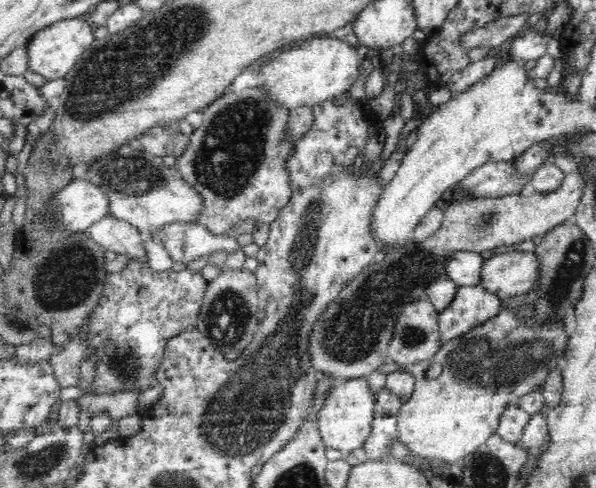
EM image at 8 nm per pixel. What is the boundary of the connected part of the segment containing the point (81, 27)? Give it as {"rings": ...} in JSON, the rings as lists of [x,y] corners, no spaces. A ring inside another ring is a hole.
{"rings":[[[80,17],[59,20],[39,30],[30,38],[30,44],[28,44],[30,64],[28,65],[30,65],[30,69],[46,75],[48,80],[65,78],[95,40],[94,30],[88,21],[84,21]]]}

